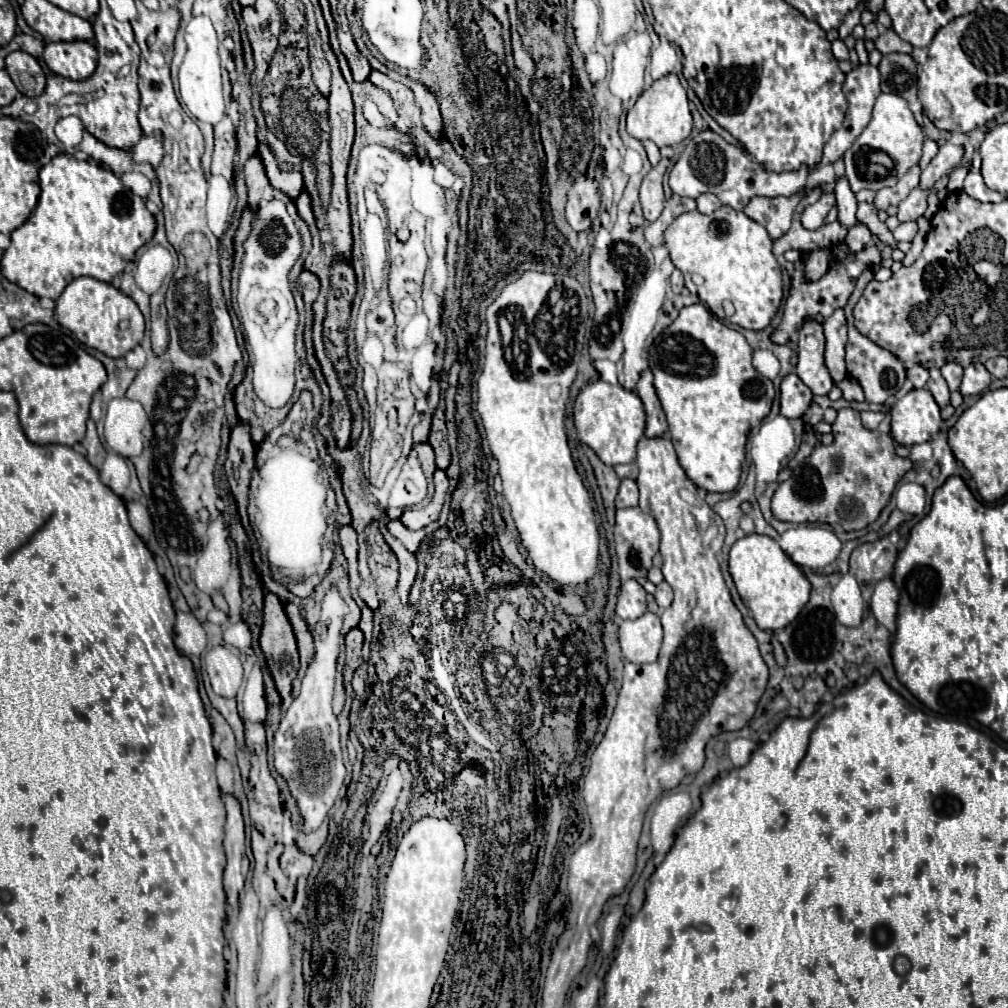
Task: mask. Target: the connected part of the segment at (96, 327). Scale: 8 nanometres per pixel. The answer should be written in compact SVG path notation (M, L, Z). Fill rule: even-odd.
M94 277L74 279L56 299L54 315L56 321L70 329L86 347L98 349L108 357L124 357L144 337L144 315L138 311L138 305L112 283Z

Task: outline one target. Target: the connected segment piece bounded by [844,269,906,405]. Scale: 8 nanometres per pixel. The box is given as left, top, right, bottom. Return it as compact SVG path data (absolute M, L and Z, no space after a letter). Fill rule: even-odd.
M866 269L866 271L860 275L860 279L858 279L858 283L856 283L856 289L854 289L854 293L852 293L848 305L844 307L846 319L848 319L846 371L848 371L850 377L854 377L854 379L862 385L864 395L866 395L866 401L870 401L870 403L880 403L880 405L882 405L882 403L886 403L888 397L892 397L892 395L896 395L896 393L900 391L900 387L902 387L902 383L904 383L904 379L906 379L906 369L904 369L904 363L902 363L896 355L892 355L890 351L878 347L874 341L870 341L868 337L864 337L864 335L854 327L852 309L854 309L854 305L858 303L858 299L860 299L860 295L862 295L864 287L866 287L872 279L874 279L874 273L872 273L870 269Z

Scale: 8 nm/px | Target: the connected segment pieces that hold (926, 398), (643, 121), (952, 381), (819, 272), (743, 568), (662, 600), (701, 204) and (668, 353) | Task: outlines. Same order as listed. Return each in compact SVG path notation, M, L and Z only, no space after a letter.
M912 389L900 397L892 411L892 439L904 447L930 441L942 423L940 407L926 389Z
M670 73L670 75L664 75L662 79L654 81L652 87L646 89L638 97L634 107L628 111L626 129L628 129L628 133L632 137L636 137L640 141L650 139L658 147L682 143L690 135L690 131L692 131L692 115L690 115L690 109L688 109L686 89L682 87L680 79Z
M948 361L948 363L944 363L940 367L940 371L942 371L942 377L948 383L948 389L950 391L958 391L960 381L962 381L962 367L958 363L954 363L954 361Z
M818 249L818 251L812 251L812 253L808 253L808 257L806 257L808 261L806 261L806 273L808 273L808 277L812 279L812 281L816 281L816 279L820 279L826 271L828 271L828 253L824 251L824 249Z
M746 535L738 539L730 553L730 575L744 605L752 611L756 623L764 631L776 631L796 619L810 597L810 583L796 563L782 551L778 541L768 535Z
M662 581L662 583L658 583L656 585L656 603L658 603L658 607L660 609L666 609L666 607L670 607L670 603L672 603L672 597L674 597L674 591L672 591L672 587L666 583L666 581Z
M712 193L700 195L700 197L696 199L696 203L698 203L698 211L700 211L700 213L712 213L712 211L716 211L716 209L722 205L720 199L718 199L716 195L712 195Z
M698 303L684 307L678 319L656 337L654 345L650 347L648 361L654 373L656 393L666 413L668 433L686 477L708 493L734 491L740 479L742 461L746 457L748 433L770 413L776 395L772 381L754 369L752 347L742 333L718 321L702 303Z

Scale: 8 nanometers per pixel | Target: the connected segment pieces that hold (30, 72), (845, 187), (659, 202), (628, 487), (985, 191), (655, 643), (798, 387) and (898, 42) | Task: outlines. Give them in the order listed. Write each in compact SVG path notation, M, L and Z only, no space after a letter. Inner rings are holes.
M12 51L6 57L6 71L10 73L18 91L28 97L40 95L46 87L46 77L40 63L26 51Z
M846 175L836 181L834 195L838 205L838 221L846 227L852 227L856 223L856 197L854 197L854 191L850 189Z
M662 157L660 163L656 167L652 167L652 171L642 181L642 187L640 187L640 203L642 203L644 217L648 221L658 219L660 213L662 213L662 209L664 209L662 179L664 179L664 173L666 173L668 165L670 165L670 161L666 157Z
M622 479L620 491L616 495L616 507L636 507L638 505L638 485L634 479Z
M970 173L970 175L966 176L962 191L966 191L970 197L974 197L974 199L978 199L982 203L998 203L998 201L1004 199L1002 193L988 189L978 173Z
M646 611L634 621L620 623L620 647L628 661L632 663L650 663L656 661L662 645L662 627L656 613Z
M788 373L780 385L780 415L794 419L802 417L812 403L812 391L798 379L796 373Z
M886 29L876 41L874 41L874 45L876 45L876 49L882 53L882 55L886 55L886 53L910 53L912 51L912 45L910 43L906 43L906 41L902 41L892 29Z

